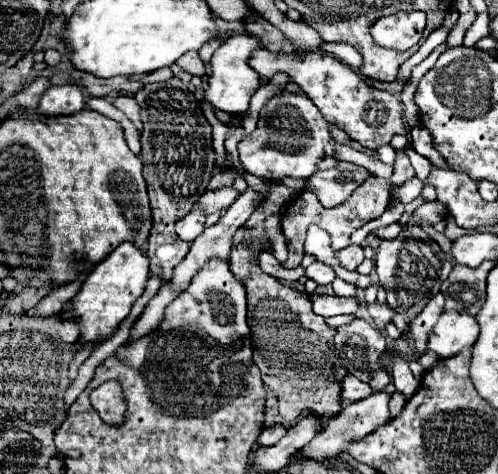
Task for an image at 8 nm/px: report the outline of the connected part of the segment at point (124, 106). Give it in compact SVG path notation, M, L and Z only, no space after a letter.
M119 96L113 101L113 105L125 113L137 129L141 129L140 107L133 97Z

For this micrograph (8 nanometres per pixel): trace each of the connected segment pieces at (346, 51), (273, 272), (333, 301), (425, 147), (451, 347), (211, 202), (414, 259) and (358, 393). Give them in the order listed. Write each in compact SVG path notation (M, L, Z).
M325 43L319 49L323 53L329 53L333 57L337 57L339 61L343 61L349 67L355 67L355 69L361 67L361 55L359 55L359 51L355 47L351 47L351 45L347 45L347 43Z
M261 251L259 253L259 263L261 263L261 269L267 275L271 275L271 277L275 277L279 281L297 281L299 279L299 267L285 269L283 265L279 265L279 261L275 259L275 255L269 255L269 253Z
M309 295L313 299L313 311L321 317L333 317L333 315L345 315L355 313L359 309L357 297L327 297L327 295Z
M417 125L415 129L411 129L411 143L413 143L413 149L415 149L419 155L427 157L433 165L443 167L445 163L441 163L441 159L437 159L437 151L433 151L433 147L429 147L429 139L431 139L431 135L429 135L429 131L425 131L423 127Z
M443 311L429 335L429 349L433 349L439 359L457 355L461 349L471 347L477 341L479 325L473 315L459 311Z
M223 187L217 191L207 191L205 195L201 195L201 199L197 201L197 207L209 215L209 213L217 213L217 211L225 211L231 207L233 199L237 199L239 191L235 187Z
M405 229L397 239L381 241L381 245L375 251L375 271L381 287L387 291L389 307L405 315L407 319L413 319L421 313L427 301L433 295L437 295L441 283L447 279L453 265L435 241L405 239L405 235L411 235L411 231Z
M351 375L345 377L343 393L341 393L343 401L351 401L351 403L355 403L355 401L361 401L361 399L369 397L371 393L373 393L373 389L371 389L367 383L363 383L363 381L359 381L357 377L351 377Z

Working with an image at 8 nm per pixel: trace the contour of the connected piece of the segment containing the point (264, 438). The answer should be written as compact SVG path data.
M273 425L273 427L267 427L259 433L257 441L255 441L255 447L271 447L275 445L287 431L281 427L281 425Z

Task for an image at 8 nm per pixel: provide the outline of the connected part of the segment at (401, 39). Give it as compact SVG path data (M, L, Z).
M401 11L397 15L379 19L371 27L371 35L377 45L389 47L389 49L407 49L411 43L417 43L417 31L425 29L425 13L423 11Z

